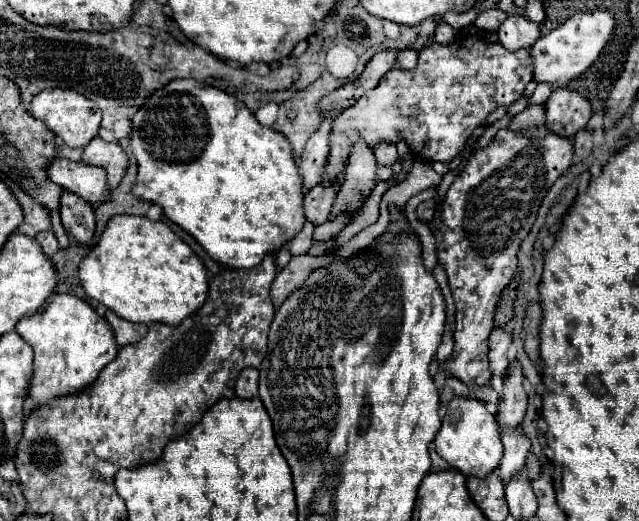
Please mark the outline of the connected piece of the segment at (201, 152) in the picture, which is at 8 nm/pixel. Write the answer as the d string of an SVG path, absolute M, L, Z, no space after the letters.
M172 80L168 86L164 86L162 90L154 92L150 98L148 98L148 104L142 106L134 118L132 118L132 134L130 134L130 146L132 146L132 152L138 160L138 176L136 176L136 184L132 188L132 192L138 196L138 198L144 198L144 200L150 200L158 206L162 206L164 214L174 222L178 224L182 230L186 230L188 234L192 234L200 246L212 256L212 260L232 268L232 270L242 270L242 268L254 268L258 266L266 254L272 254L272 252L278 252L284 244L288 244L304 226L306 218L304 218L304 208L302 208L302 200L304 200L304 186L302 186L302 178L300 178L300 172L298 172L298 166L294 162L294 156L292 156L292 146L288 142L288 138L280 132L276 132L274 128L266 128L266 126L260 126L258 120L254 118L254 114L246 108L246 104L218 88L212 88L212 86L204 86L204 84L198 84L196 80Z

